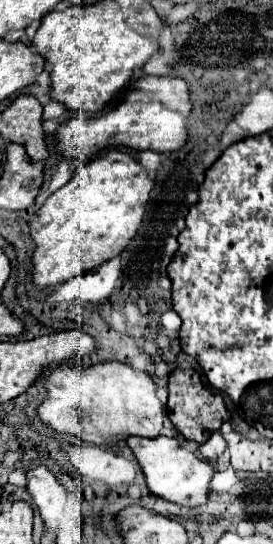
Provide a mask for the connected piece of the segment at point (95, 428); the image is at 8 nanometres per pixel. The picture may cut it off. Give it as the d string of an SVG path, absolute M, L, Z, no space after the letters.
M108 361L94 367L56 367L46 375L48 399L38 407L40 419L60 433L70 433L88 445L114 445L132 435L138 437L158 437L164 429L164 405L156 397L154 381L148 373L136 371L126 363Z

